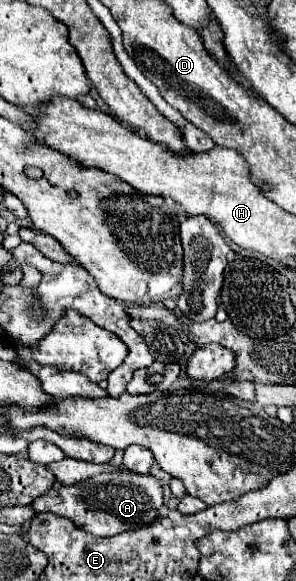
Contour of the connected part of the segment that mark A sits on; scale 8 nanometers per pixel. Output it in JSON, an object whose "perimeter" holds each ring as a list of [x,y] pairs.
{"perimeter":[[[99,473],[75,485],[61,485],[37,497],[31,507],[35,513],[53,513],[71,519],[79,529],[95,537],[111,537],[123,531],[135,531],[155,521],[157,509],[163,505],[163,487],[151,473]]]}

